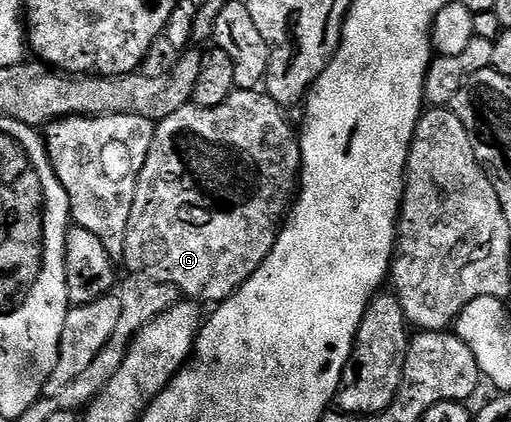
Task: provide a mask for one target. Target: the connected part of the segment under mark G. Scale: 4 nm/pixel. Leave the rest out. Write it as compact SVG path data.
M235 90L224 101L224 105L215 107L189 106L172 113L172 117L161 120L155 126L154 140L150 146L148 157L144 161L144 169L138 174L136 197L132 201L132 213L128 217L128 237L124 241L124 266L127 272L152 277L156 281L164 281L168 285L176 285L176 289L187 300L199 304L217 305L223 303L228 296L235 295L248 277L260 269L260 265L272 253L272 245L276 245L278 232L297 196L302 174L302 145L299 136L290 128L286 120L287 112L278 106L272 96L256 91Z

